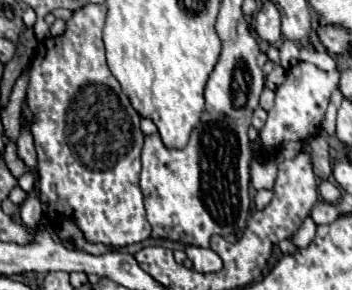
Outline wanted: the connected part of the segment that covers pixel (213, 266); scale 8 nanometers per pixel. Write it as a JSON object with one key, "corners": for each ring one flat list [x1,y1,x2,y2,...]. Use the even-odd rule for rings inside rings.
{"corners":[[187,247,185,253,193,261,193,269,199,271,199,273,213,273,213,271,223,269,223,261,221,261,221,257,213,249]]}

